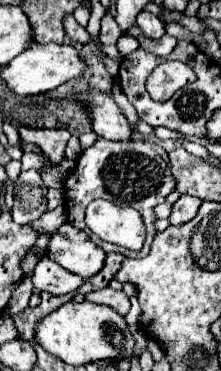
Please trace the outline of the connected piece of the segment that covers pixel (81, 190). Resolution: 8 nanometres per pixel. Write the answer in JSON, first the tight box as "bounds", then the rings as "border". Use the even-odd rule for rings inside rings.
{"bounds":[65,136,175,258],"border":[[[99,136],[91,148],[81,152],[81,156],[77,158],[75,170],[65,180],[65,206],[69,214],[69,224],[83,230],[87,226],[85,208],[89,206],[89,202],[97,198],[105,198],[117,206],[137,208],[137,212],[141,214],[145,222],[145,230],[147,230],[145,244],[139,252],[121,248],[109,242],[101,242],[101,240],[97,240],[95,244],[99,244],[105,252],[123,252],[129,258],[143,258],[149,252],[151,240],[157,232],[153,226],[155,222],[153,206],[165,202],[165,196],[173,192],[173,188],[175,188],[175,178],[169,168],[169,156],[159,144],[149,142],[149,140],[139,140],[139,138],[129,140],[129,142],[109,142]]]}

